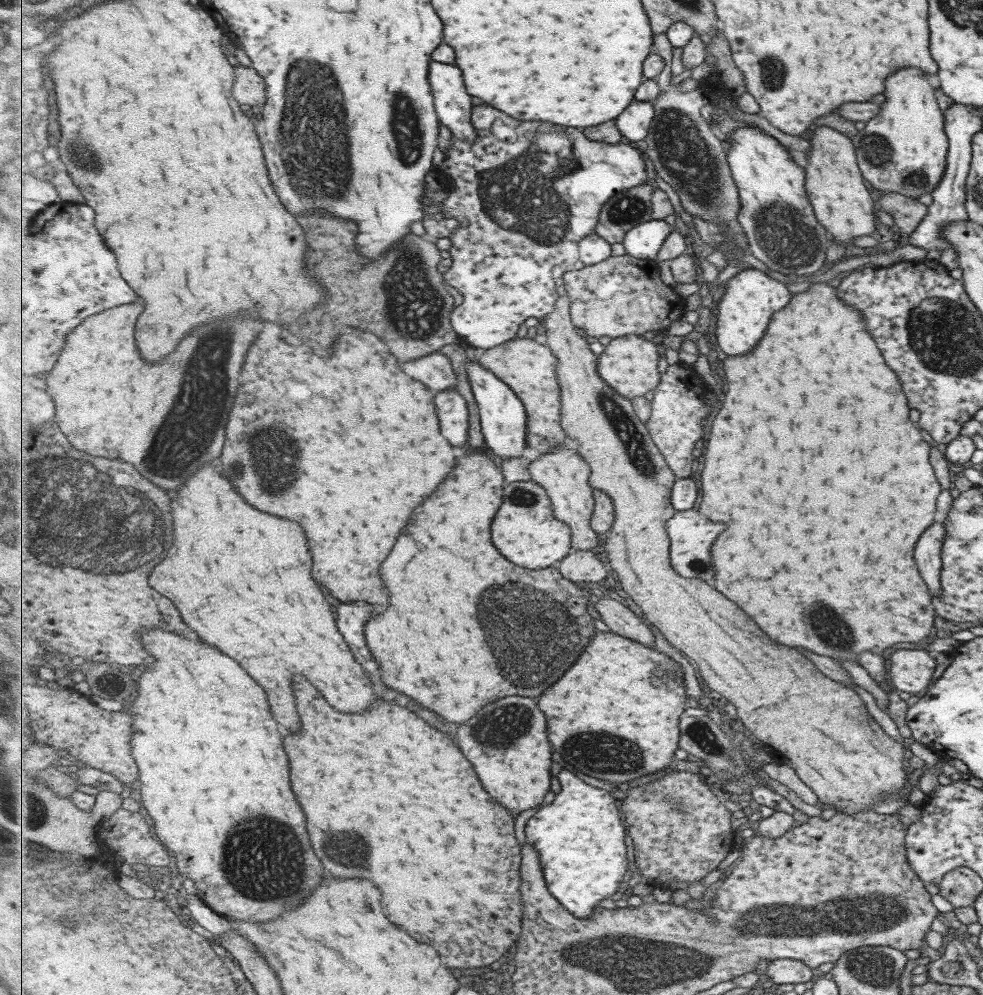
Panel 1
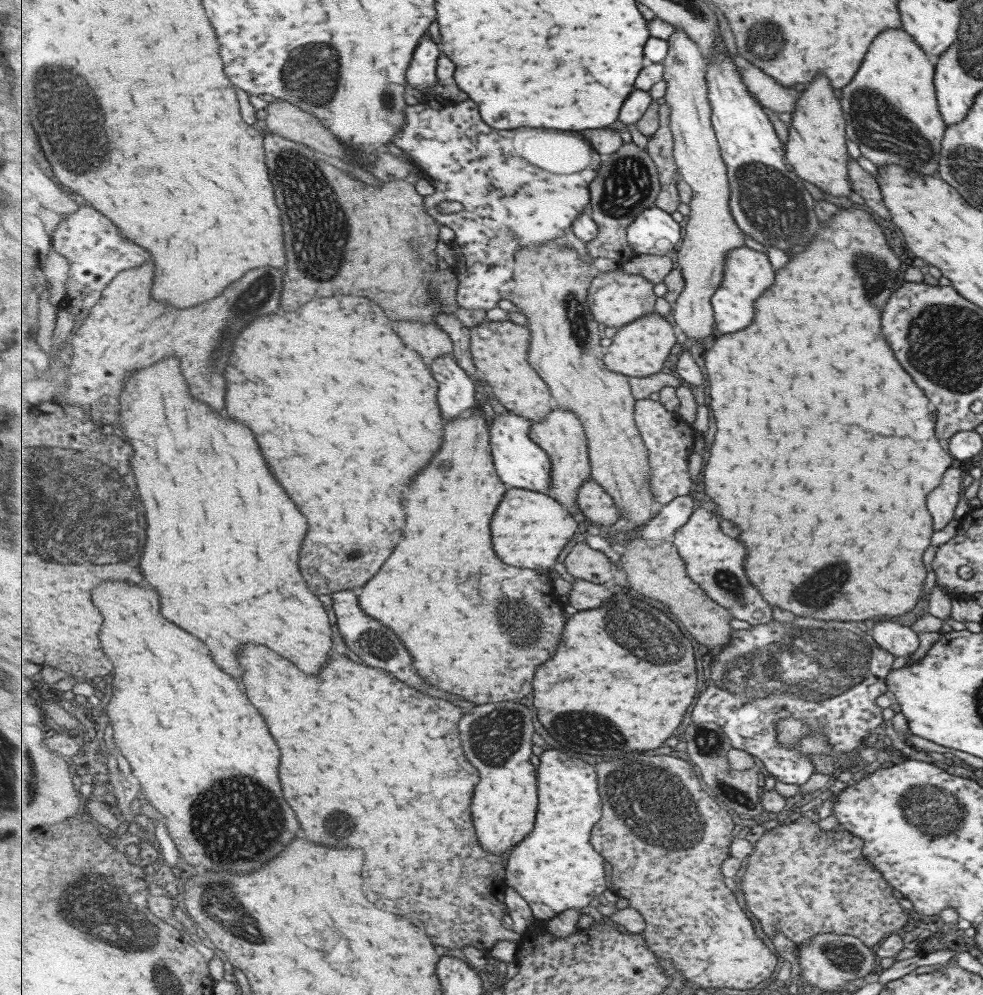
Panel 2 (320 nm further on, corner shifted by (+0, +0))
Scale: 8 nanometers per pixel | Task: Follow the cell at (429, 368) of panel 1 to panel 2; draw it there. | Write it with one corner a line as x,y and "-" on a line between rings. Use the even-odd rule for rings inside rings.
403,320
397,322
395,328
403,336
405,344
413,346
423,358
433,358
434,361
440,356
454,353
454,342
449,333
445,332
436,321
424,323

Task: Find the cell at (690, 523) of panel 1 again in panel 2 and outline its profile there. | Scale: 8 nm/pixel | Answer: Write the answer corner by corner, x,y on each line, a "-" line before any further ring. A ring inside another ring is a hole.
703,508
697,510
695,516
673,535
670,546
676,548
677,554
686,561
688,575
703,590
707,590
707,594
717,604
723,605
723,608
733,613
743,625
766,625
774,621
773,610
769,610
771,604
747,578
745,572
747,548
741,542
723,534
719,520
713,512

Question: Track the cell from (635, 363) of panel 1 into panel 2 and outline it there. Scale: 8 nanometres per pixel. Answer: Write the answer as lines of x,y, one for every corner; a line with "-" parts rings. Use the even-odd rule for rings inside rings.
656,313
645,315
642,319
621,328
612,340
605,358
607,368
613,372
639,378
661,373
667,358
673,353
673,346
677,344
672,320

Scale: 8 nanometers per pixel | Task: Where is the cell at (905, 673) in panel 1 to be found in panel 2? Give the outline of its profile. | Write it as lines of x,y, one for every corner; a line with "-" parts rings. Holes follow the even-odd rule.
889,619
877,620
869,626
868,635
894,657
910,656
917,648
917,635
908,626

